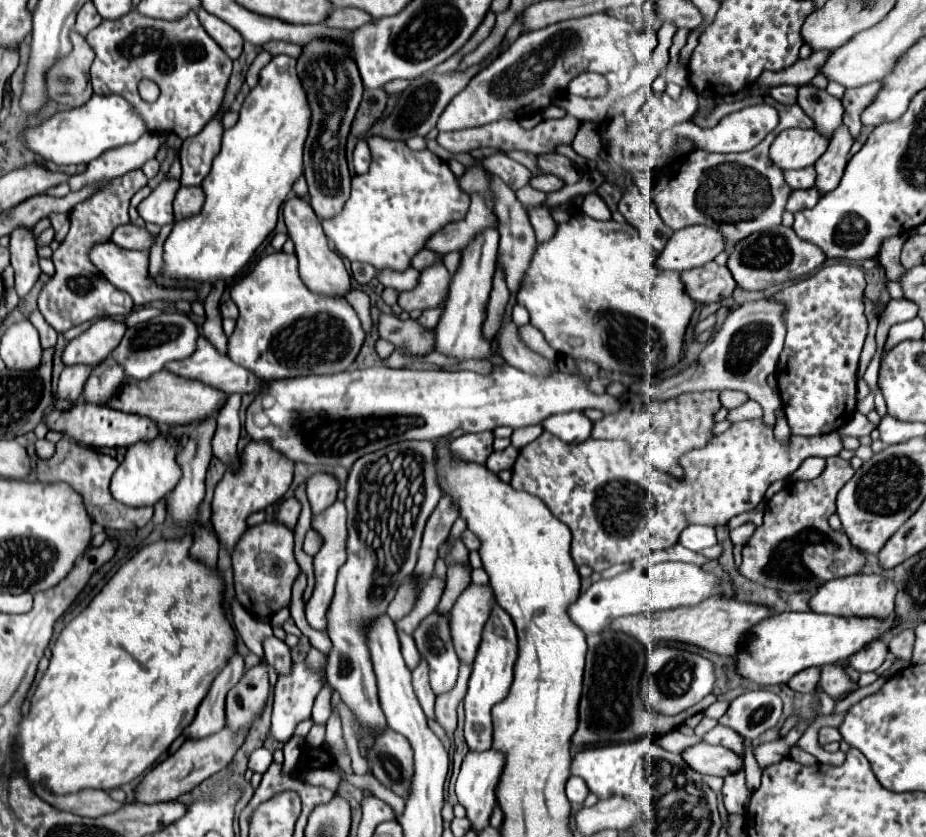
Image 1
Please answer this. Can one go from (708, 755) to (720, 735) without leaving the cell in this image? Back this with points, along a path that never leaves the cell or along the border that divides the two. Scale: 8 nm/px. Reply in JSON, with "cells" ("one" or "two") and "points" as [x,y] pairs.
{"cells":"two","points":[[702,740],[705,741],[707,744],[723,746],[723,748],[728,748],[729,750],[736,752],[737,756],[740,756],[743,759]]}

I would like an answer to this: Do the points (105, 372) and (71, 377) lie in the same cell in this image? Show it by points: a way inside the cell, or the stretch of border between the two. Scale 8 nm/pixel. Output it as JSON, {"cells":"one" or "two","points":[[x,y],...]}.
{"cells":"two","points":[[82,394],[86,381],[89,379],[89,376],[93,371],[93,367]]}

